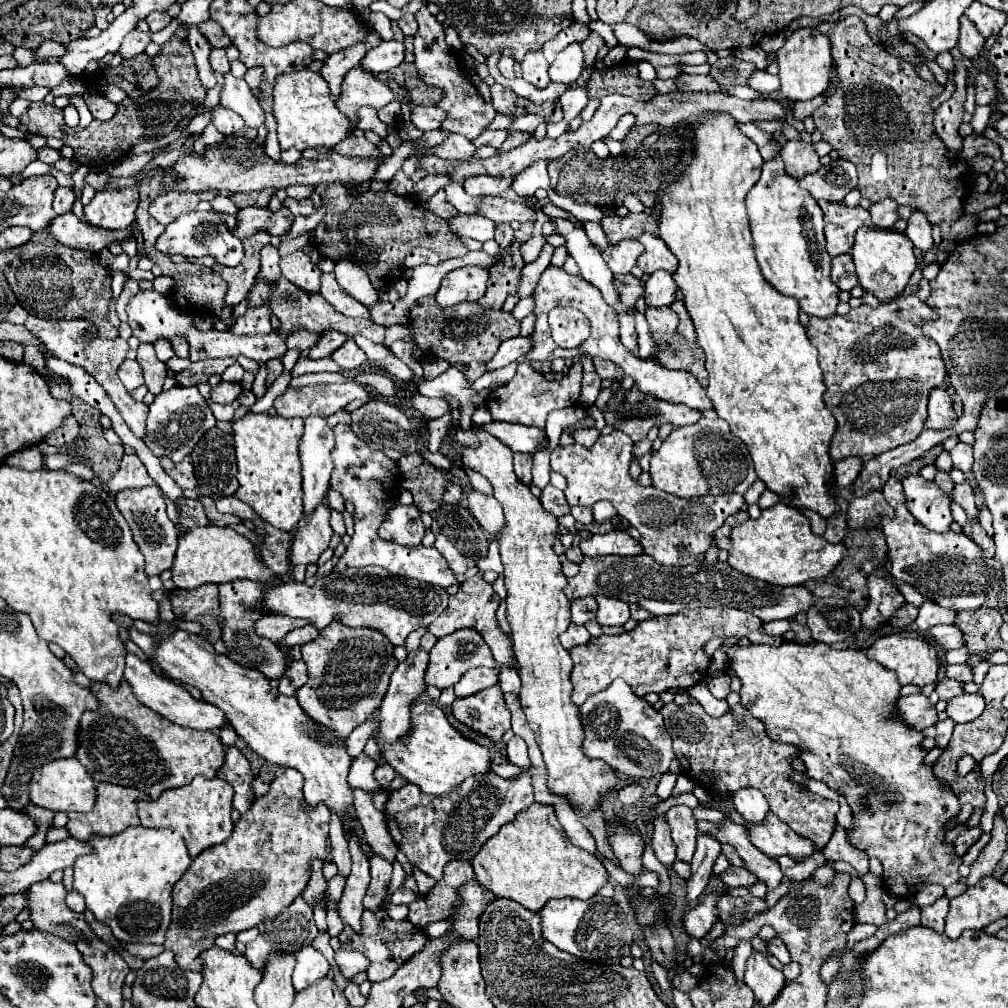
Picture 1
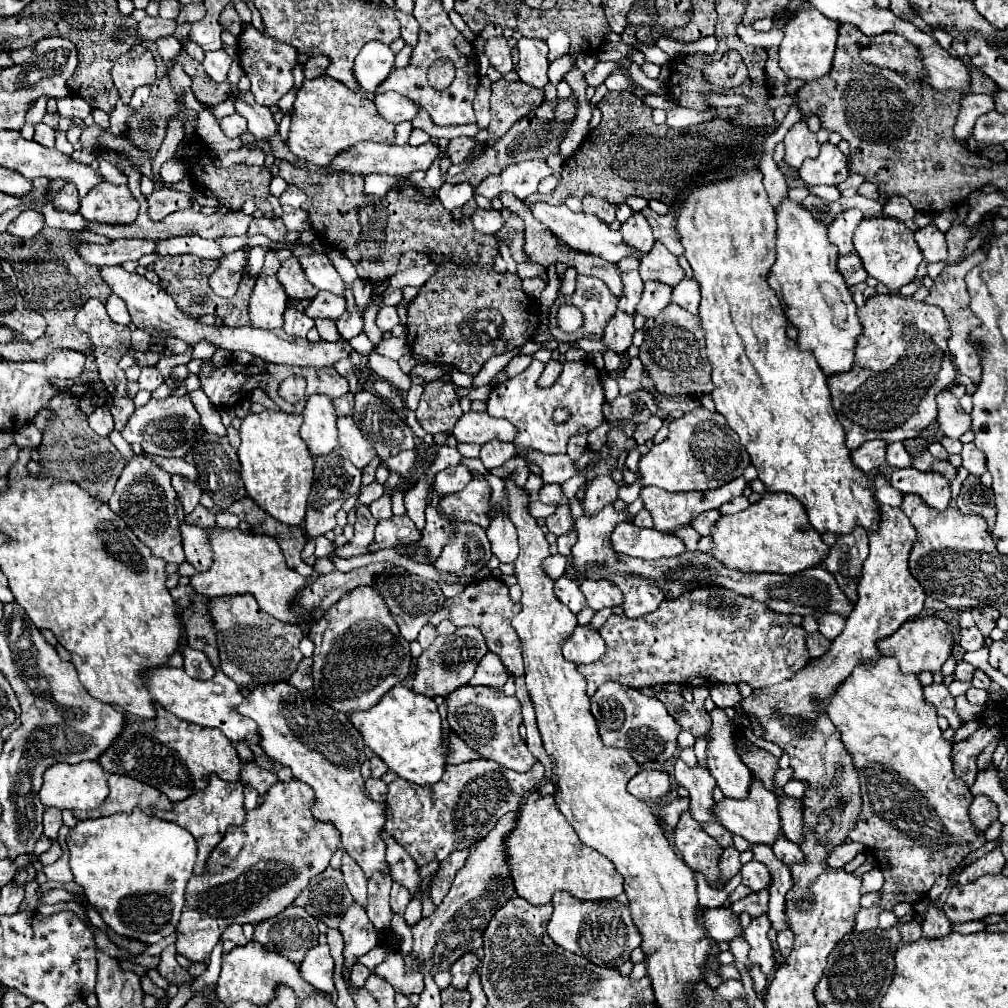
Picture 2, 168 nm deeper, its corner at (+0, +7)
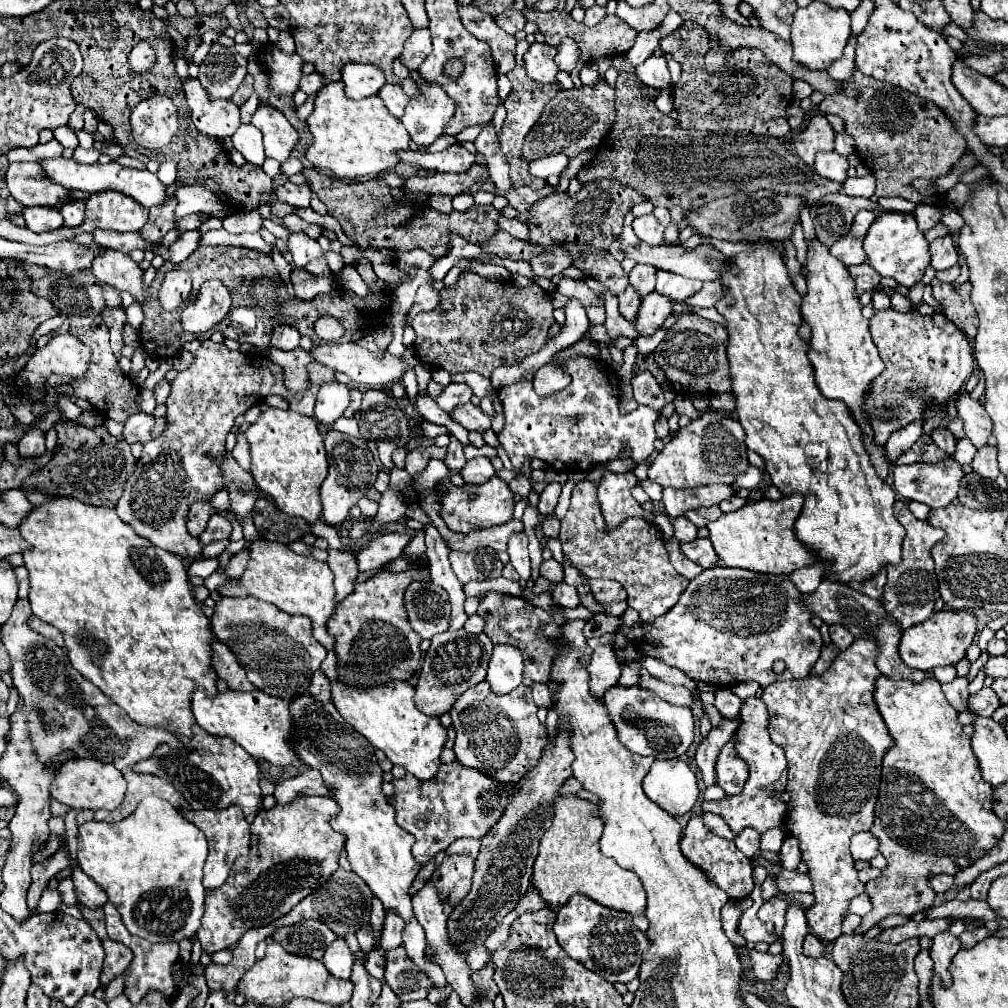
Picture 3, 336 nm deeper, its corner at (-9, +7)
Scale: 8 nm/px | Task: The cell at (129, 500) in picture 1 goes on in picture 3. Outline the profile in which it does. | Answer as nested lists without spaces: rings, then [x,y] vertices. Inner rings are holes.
[[[203,340],[201,348],[195,352],[195,364],[189,370],[179,372],[171,382],[171,394],[167,398],[167,432],[145,444],[143,458],[137,460],[135,472],[127,480],[125,492],[115,506],[119,518],[157,548],[179,558],[199,558],[203,546],[187,532],[185,520],[193,502],[209,500],[211,494],[223,486],[219,464],[233,420],[239,414],[245,414],[253,404],[261,402],[267,394],[277,394],[289,402],[291,410],[313,416],[319,388],[337,378],[333,370],[315,362],[311,362],[307,370],[311,374],[309,392],[305,392],[305,396],[289,394],[283,386],[281,366],[269,362],[257,352],[233,352],[225,344]]]

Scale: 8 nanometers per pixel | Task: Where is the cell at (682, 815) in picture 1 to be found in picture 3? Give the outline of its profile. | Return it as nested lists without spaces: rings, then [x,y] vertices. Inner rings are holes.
[[[695,816],[689,820],[683,838],[681,838],[681,852],[695,864],[699,866],[721,890],[725,890],[733,900],[741,900],[751,894],[753,890],[753,870],[751,870],[751,860],[743,856],[737,846],[731,840],[715,836],[707,826],[703,824],[703,816]]]

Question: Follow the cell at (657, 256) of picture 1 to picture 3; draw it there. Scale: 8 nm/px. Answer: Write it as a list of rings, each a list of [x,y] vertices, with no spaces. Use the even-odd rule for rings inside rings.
[[[657,270],[657,292],[669,296],[675,302],[687,300],[701,286],[703,286],[701,280],[691,280],[691,278],[683,278],[667,270]]]

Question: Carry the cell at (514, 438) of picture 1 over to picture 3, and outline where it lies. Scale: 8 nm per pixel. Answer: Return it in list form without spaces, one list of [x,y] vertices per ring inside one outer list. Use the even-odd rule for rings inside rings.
[[[471,402],[469,404],[463,404],[463,406],[457,406],[453,412],[451,412],[451,418],[455,422],[459,422],[465,430],[469,432],[479,432],[483,434],[485,430],[491,428],[491,416],[485,414],[481,408],[473,406]]]

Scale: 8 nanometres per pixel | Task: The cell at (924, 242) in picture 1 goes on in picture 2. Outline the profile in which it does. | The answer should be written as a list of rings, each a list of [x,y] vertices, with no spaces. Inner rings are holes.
[[[934,224],[924,226],[914,236],[916,236],[916,242],[918,242],[926,262],[946,260],[946,240],[944,240],[944,234]]]

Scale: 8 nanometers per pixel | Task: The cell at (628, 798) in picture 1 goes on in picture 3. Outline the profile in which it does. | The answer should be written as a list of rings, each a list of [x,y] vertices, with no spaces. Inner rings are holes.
[[[655,760],[643,780],[643,790],[673,816],[689,812],[699,796],[695,772],[683,760]]]

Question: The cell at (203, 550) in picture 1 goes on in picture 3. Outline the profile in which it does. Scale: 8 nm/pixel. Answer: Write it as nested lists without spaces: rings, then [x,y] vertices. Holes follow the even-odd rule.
[[[255,540],[247,544],[249,558],[247,568],[239,578],[231,578],[217,592],[221,596],[239,596],[239,598],[257,598],[275,604],[287,614],[303,614],[311,620],[313,636],[327,650],[333,650],[333,636],[327,634],[327,620],[331,618],[337,602],[333,588],[333,572],[327,562],[319,562],[313,556],[305,558],[295,554],[287,544],[271,540]]]

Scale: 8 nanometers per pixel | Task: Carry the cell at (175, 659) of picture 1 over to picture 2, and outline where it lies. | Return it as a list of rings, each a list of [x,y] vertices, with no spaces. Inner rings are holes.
[[[286,682],[254,686],[244,692],[246,702],[238,706],[242,716],[252,718],[260,728],[260,746],[264,752],[288,766],[300,782],[306,782],[314,794],[316,804],[312,814],[320,822],[334,824],[342,834],[342,848],[370,878],[374,872],[390,874],[386,862],[386,842],[382,838],[386,812],[384,804],[368,798],[360,766],[366,760],[364,740],[360,732],[350,724],[346,714],[330,708],[312,690],[298,690]]]

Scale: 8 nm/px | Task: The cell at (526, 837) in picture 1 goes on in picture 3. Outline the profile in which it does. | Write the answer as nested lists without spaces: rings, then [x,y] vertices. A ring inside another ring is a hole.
[[[557,796],[553,802],[553,824],[541,838],[531,882],[539,888],[539,896],[549,906],[563,906],[571,894],[581,892],[603,906],[629,914],[643,914],[645,892],[641,880],[631,870],[617,866],[613,858],[603,860],[597,844],[601,826],[601,820],[595,816],[595,804],[577,796]]]

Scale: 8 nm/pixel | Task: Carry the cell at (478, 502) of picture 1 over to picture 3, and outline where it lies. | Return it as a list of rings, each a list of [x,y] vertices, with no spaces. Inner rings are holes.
[[[523,532],[511,534],[509,544],[507,544],[507,554],[509,554],[509,564],[519,572],[523,580],[529,580],[531,574],[531,564],[529,564],[529,552],[527,552],[527,536]]]

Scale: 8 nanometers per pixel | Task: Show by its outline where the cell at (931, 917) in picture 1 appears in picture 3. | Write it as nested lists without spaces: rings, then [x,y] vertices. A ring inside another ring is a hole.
[[[939,932],[933,938],[933,946],[931,946],[931,958],[933,958],[933,970],[941,976],[943,984],[951,984],[949,980],[949,964],[951,958],[955,956],[955,952],[959,952],[961,942],[957,936],[953,936],[951,932]]]

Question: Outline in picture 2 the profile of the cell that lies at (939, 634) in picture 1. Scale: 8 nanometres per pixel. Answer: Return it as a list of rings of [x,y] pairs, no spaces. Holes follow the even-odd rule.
[[[968,628],[960,630],[960,646],[964,650],[980,650],[986,646],[986,638],[980,634],[978,628]]]

